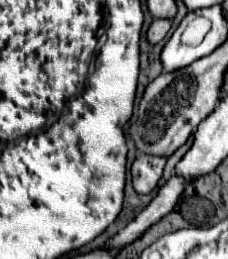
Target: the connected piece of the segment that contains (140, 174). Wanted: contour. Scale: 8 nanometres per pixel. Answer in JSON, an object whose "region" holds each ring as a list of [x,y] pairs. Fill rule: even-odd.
{"region":[[[138,155],[132,163],[132,183],[138,193],[150,193],[164,171],[166,159],[158,159],[152,155]]]}

